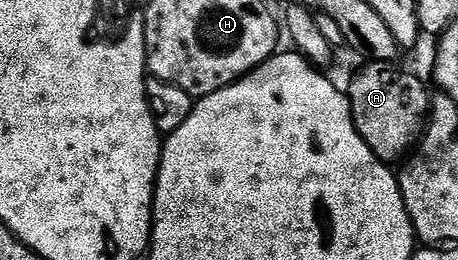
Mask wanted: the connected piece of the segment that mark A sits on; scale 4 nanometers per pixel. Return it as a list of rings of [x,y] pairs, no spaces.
[[[371,61],[365,67],[347,87],[353,123],[372,152],[392,164],[410,150],[413,137],[422,130],[431,106],[431,93],[417,76],[397,68],[396,64]]]

